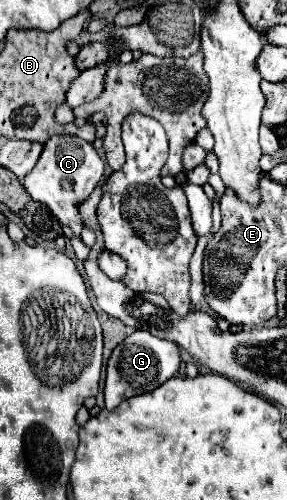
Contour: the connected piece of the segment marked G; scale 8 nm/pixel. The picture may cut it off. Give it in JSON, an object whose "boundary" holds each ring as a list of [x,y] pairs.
{"boundary":[[[136,330],[134,334],[130,334],[124,342],[120,342],[114,348],[114,352],[108,360],[106,388],[104,388],[106,408],[114,410],[126,398],[156,390],[168,378],[172,378],[178,372],[178,368],[180,368],[180,352],[178,352],[176,344],[172,344],[170,340],[156,338],[150,332]]]}

